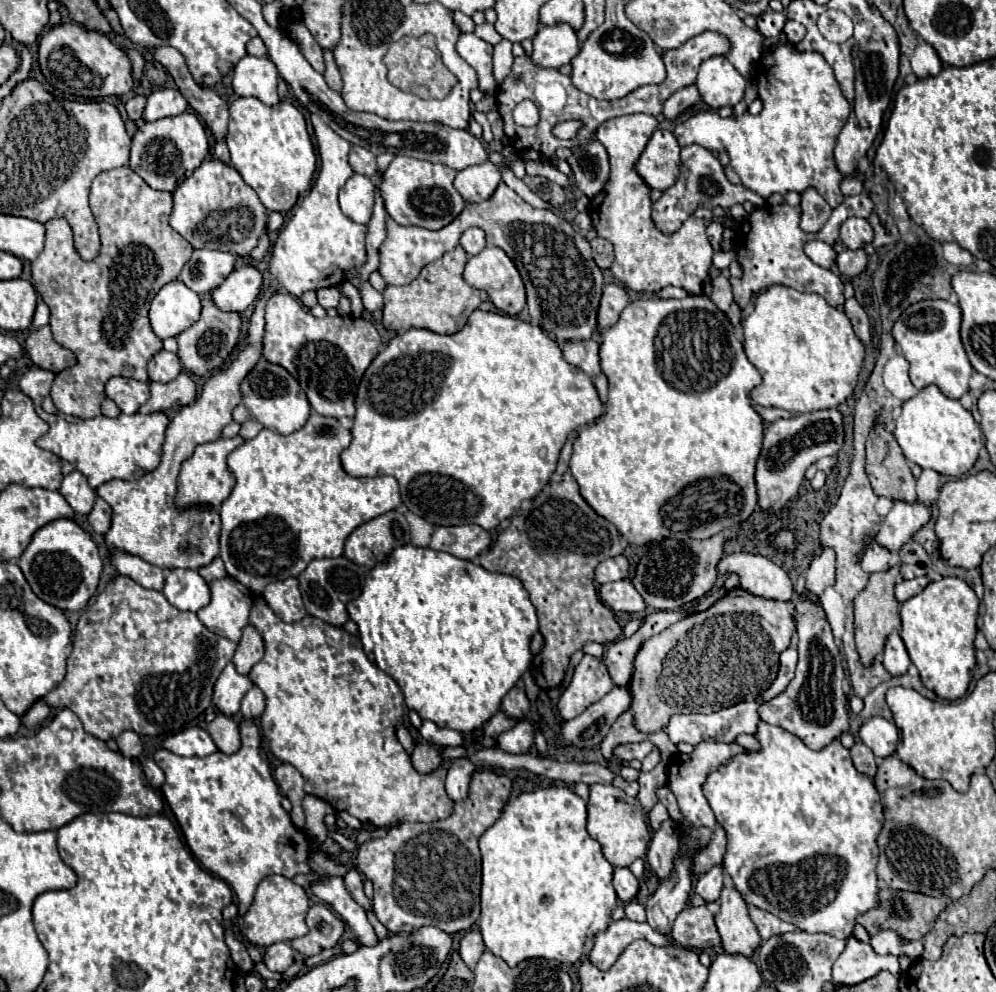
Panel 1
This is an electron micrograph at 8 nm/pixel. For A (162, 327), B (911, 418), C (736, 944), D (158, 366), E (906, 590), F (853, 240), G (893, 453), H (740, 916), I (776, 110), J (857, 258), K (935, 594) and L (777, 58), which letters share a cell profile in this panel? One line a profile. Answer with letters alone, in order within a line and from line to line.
A
B
C H
D
E
F
G
I L
J
K

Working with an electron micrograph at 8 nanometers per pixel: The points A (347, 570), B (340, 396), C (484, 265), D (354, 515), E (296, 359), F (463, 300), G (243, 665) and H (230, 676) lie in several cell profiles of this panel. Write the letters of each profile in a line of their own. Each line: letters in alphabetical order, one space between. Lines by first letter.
A
B E
C
D
F
G
H

